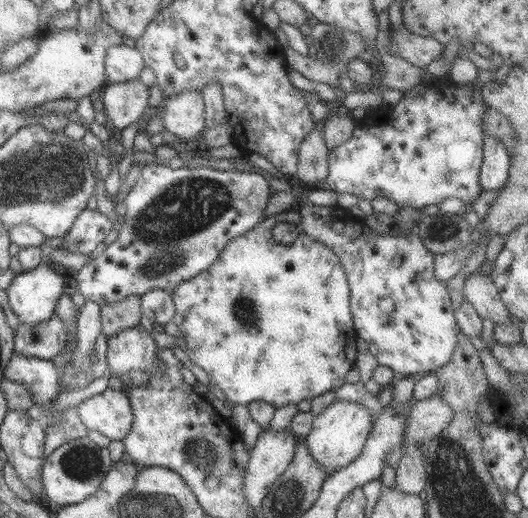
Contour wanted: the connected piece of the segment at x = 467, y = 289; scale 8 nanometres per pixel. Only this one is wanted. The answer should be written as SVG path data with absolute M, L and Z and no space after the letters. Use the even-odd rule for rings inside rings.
M477 270L465 279L462 290L464 300L474 307L481 318L487 317L496 325L509 325L512 316L503 304L495 285L489 275L481 275Z

